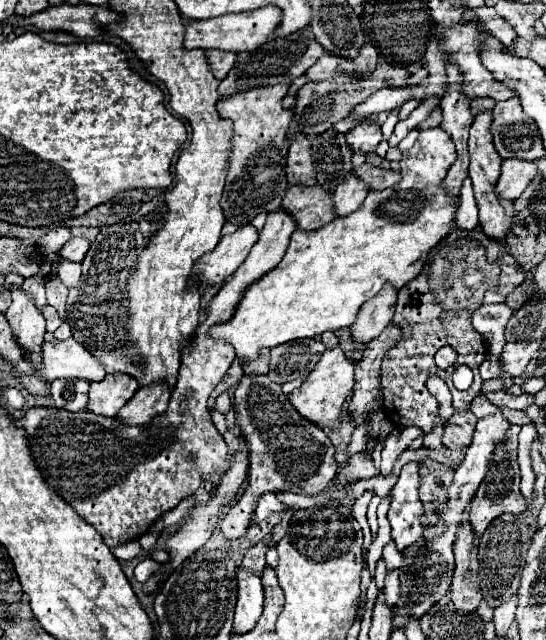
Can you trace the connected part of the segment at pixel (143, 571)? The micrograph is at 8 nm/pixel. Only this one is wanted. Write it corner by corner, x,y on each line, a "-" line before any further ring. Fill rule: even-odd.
146,558
146,560
142,560
142,562
134,568
134,578
144,584
144,582
146,582
156,570
160,570
160,568
162,568
162,564
158,564
158,562

